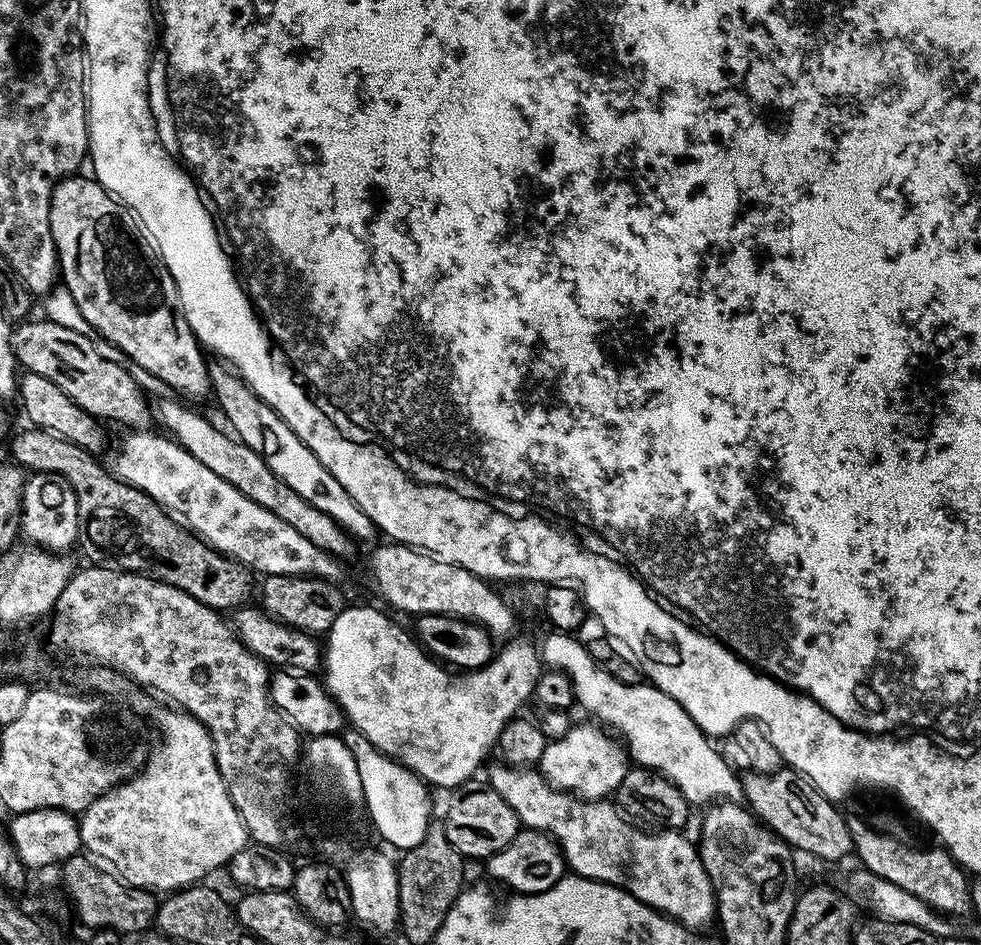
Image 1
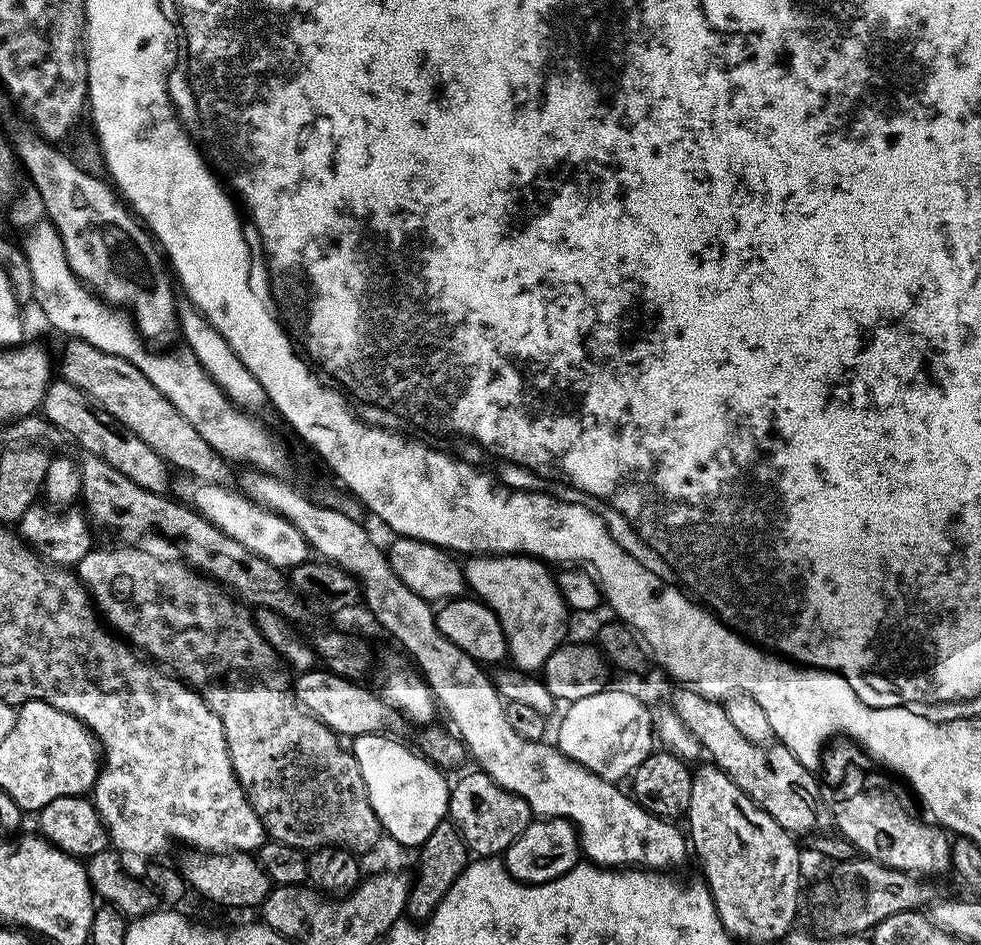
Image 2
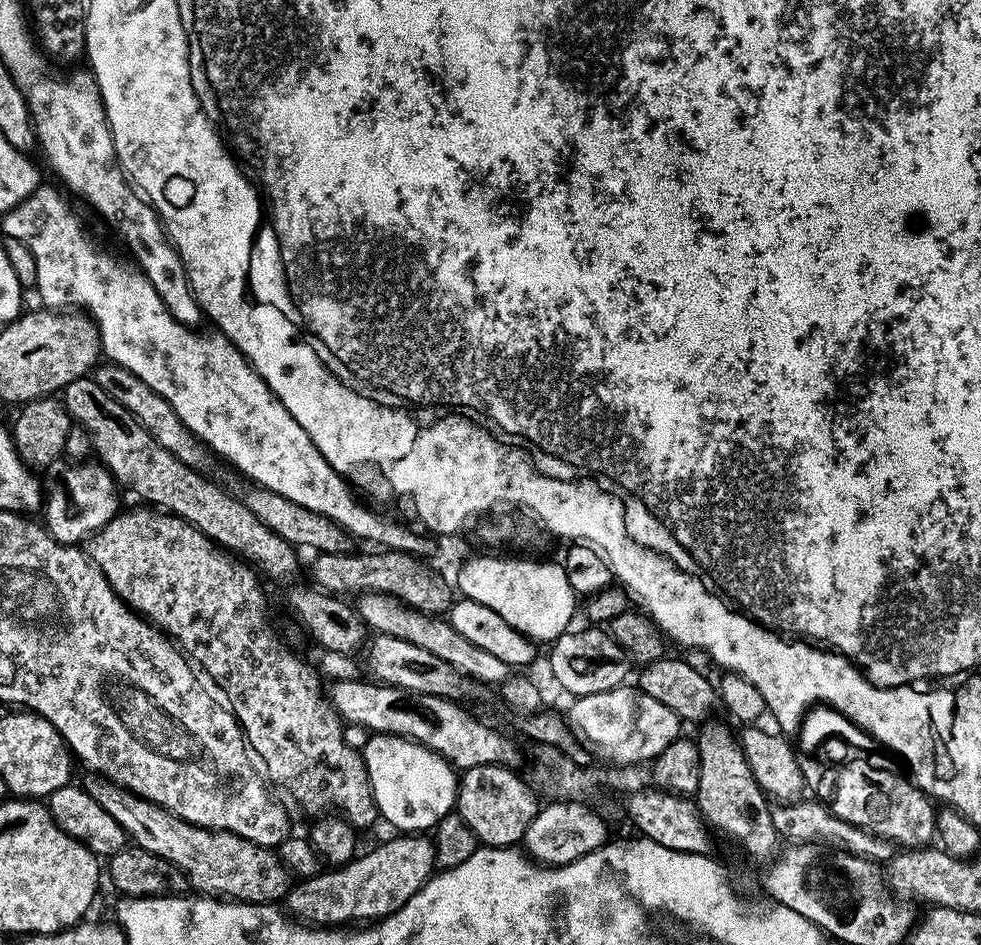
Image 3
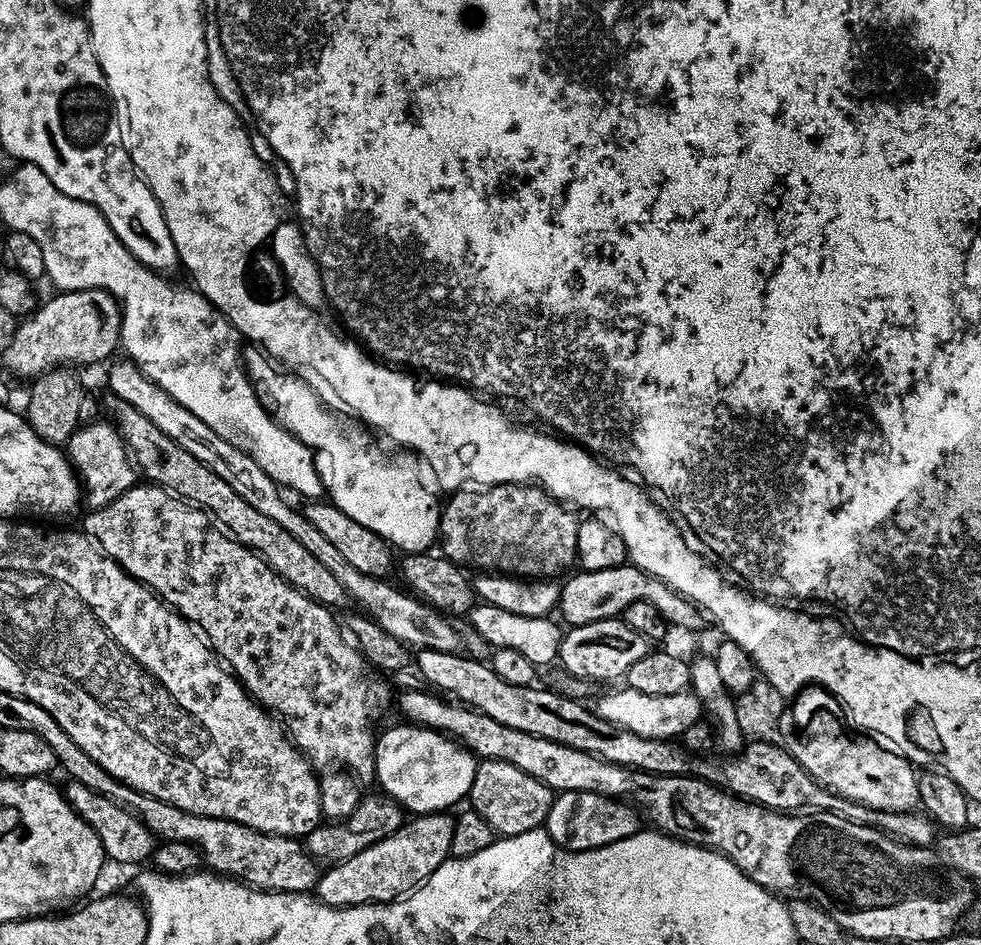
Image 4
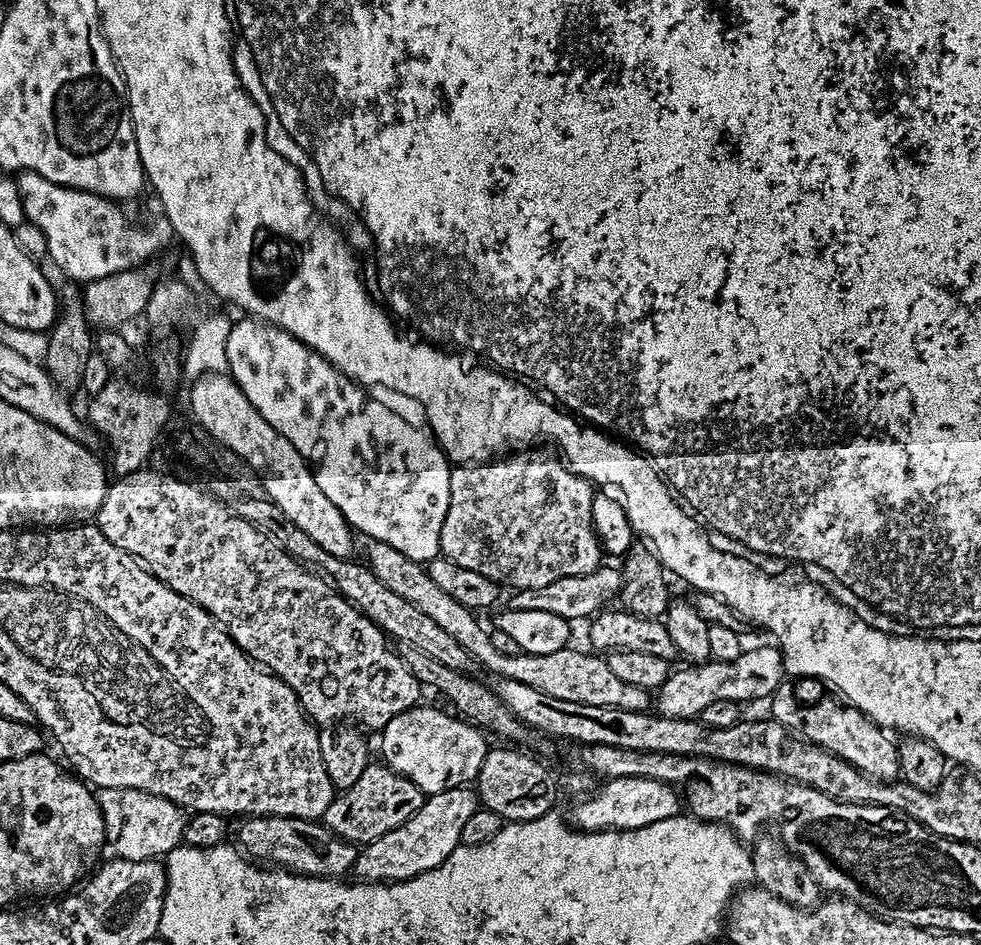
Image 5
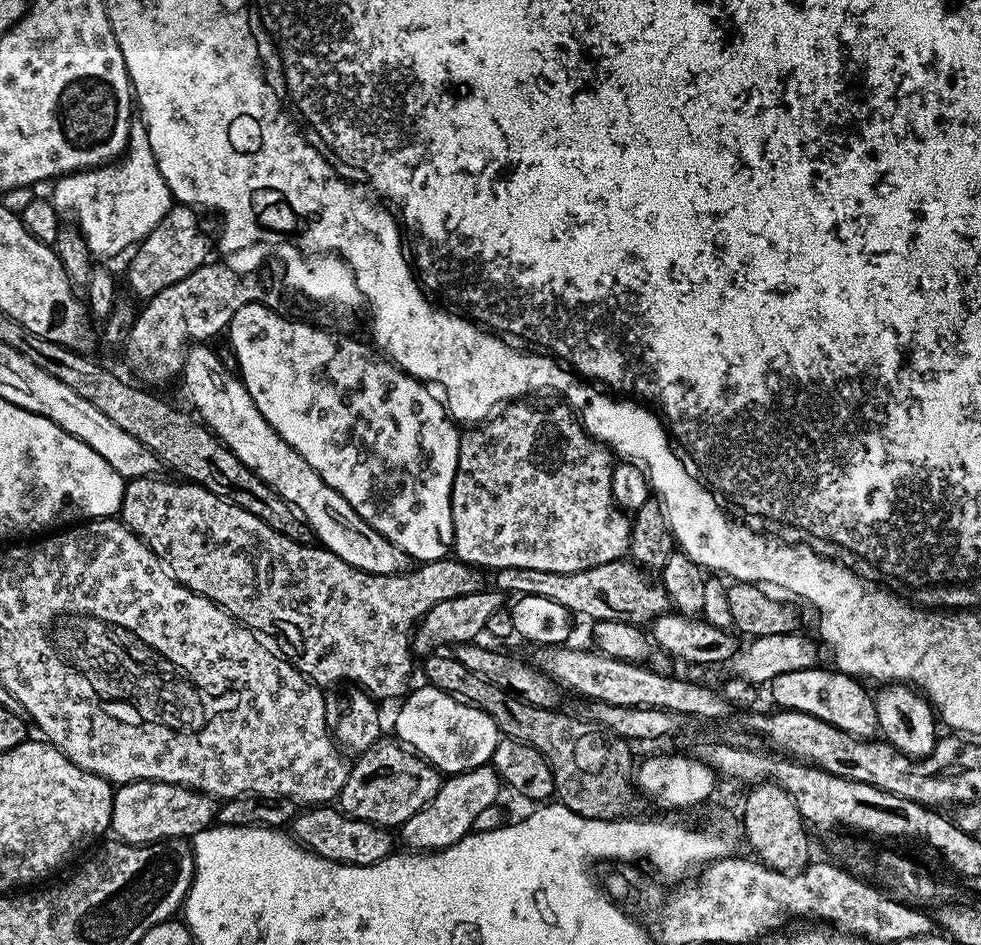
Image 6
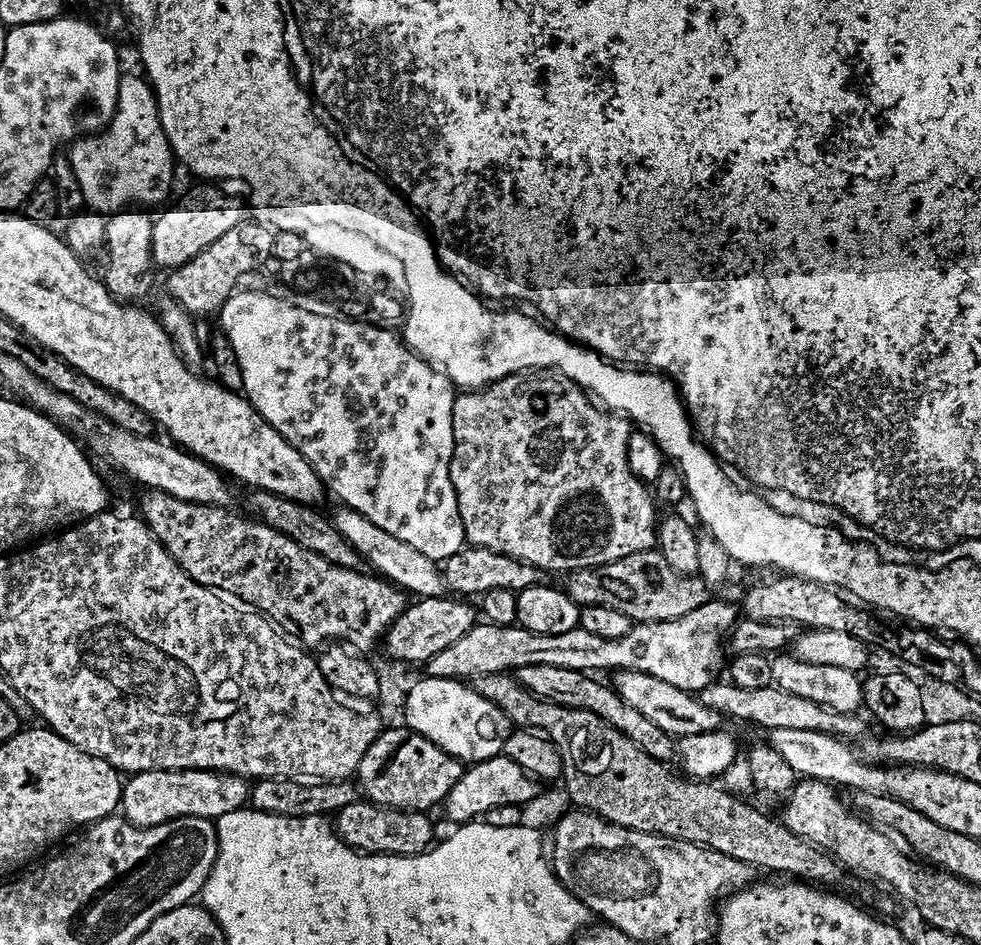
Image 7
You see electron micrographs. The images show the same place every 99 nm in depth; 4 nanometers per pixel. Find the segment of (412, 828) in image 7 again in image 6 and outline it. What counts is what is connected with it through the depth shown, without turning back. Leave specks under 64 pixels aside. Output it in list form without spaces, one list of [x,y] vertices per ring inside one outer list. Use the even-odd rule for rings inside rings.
[[[308,806],[297,811],[290,823],[291,835],[304,848],[339,864],[373,864],[393,855],[393,833],[379,824],[345,816],[336,806]]]

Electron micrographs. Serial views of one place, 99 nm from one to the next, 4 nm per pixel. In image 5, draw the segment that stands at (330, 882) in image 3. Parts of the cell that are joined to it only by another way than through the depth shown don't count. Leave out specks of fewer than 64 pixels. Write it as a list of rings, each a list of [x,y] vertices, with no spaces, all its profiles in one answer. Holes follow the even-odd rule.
[[[468,786],[442,790],[438,794],[428,796],[424,805],[411,818],[406,818],[402,826],[390,830],[390,834],[382,834],[382,838],[359,849],[355,875],[360,875],[357,877],[361,881],[382,884],[409,880],[418,874],[434,870],[434,866],[446,862],[448,855],[461,847],[462,826],[466,826],[470,814],[474,814],[477,807],[477,793]]]

